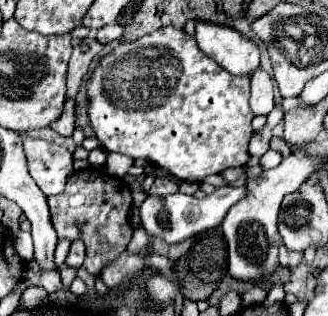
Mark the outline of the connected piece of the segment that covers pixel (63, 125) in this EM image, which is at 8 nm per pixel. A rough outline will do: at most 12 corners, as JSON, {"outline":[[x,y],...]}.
{"outline":[[74,98],[64,104],[62,116],[52,124],[52,130],[62,136],[72,136],[76,126]]}

